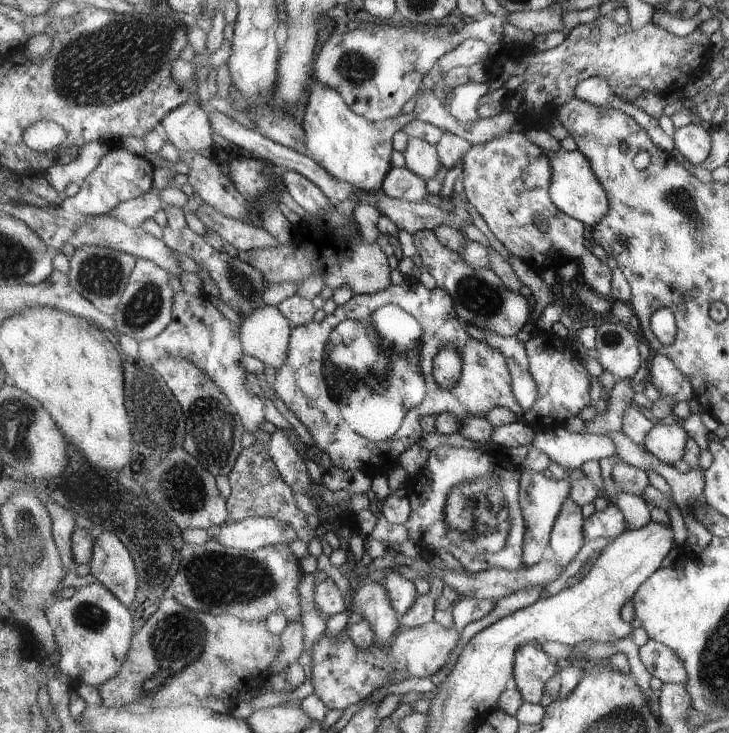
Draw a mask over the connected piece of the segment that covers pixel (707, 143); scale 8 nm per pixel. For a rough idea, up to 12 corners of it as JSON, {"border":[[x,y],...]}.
{"border":[[689,124],[674,132],[689,166],[702,166],[712,154],[707,125]]}

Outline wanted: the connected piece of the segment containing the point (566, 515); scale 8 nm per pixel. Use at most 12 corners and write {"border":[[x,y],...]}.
{"border":[[569,496],[550,539],[569,565],[586,544],[582,507]]}

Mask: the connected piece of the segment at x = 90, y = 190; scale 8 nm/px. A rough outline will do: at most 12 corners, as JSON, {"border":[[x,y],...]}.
{"border":[[113,146],[61,206],[107,215],[148,194],[156,168]]}

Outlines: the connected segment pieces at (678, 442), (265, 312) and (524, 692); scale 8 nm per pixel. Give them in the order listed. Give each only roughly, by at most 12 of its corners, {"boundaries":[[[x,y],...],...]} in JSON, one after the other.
{"boundaries":[[[675,418],[656,422],[644,448],[662,463],[683,459],[690,435]],[[277,306],[240,324],[245,355],[275,370],[288,360],[292,324]],[[543,646],[519,648],[514,686],[524,701],[542,703],[560,663]]]}

